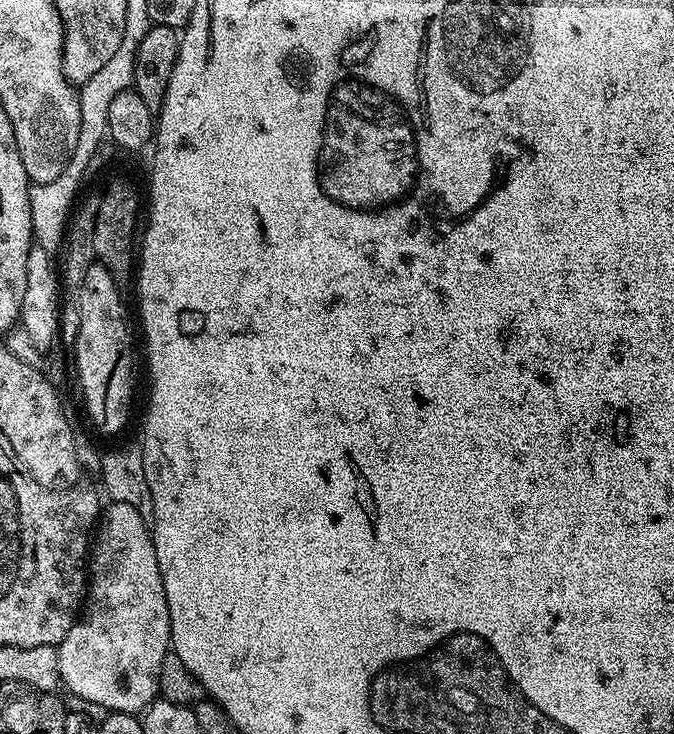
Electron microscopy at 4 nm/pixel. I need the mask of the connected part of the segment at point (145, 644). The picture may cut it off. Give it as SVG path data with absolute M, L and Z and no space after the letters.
M113 500L105 503L90 544L90 559L86 568L90 573L86 607L64 641L58 645L63 687L68 687L78 699L89 700L108 712L143 713L157 699L162 662L170 650L172 638L166 590L162 586L150 524L145 516L138 514L134 506L126 506L126 502Z

